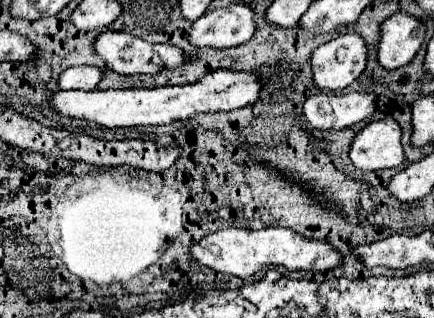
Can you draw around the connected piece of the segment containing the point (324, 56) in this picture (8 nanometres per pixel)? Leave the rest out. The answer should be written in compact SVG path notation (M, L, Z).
M341 34L311 54L313 82L323 92L343 90L361 76L365 62L367 48L359 34Z

